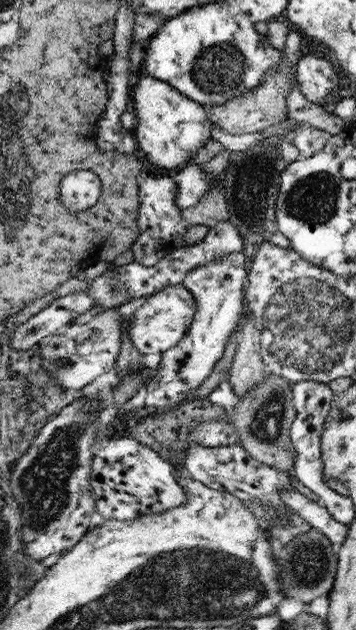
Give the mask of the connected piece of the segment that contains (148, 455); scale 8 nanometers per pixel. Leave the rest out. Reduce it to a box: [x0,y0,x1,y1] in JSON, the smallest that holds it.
[94,436,187,521]

